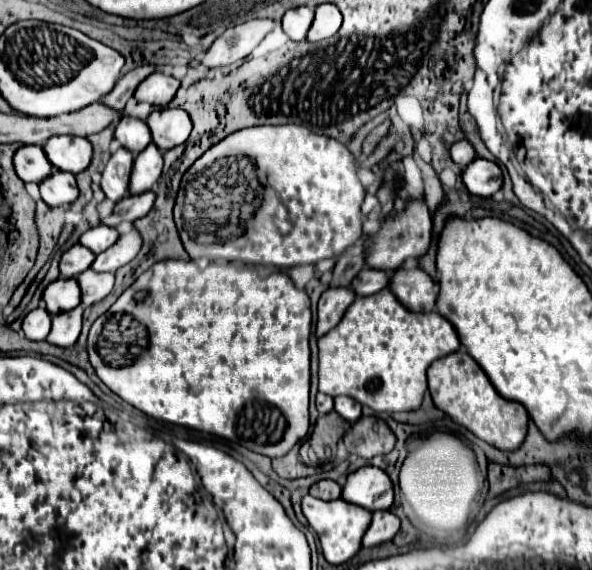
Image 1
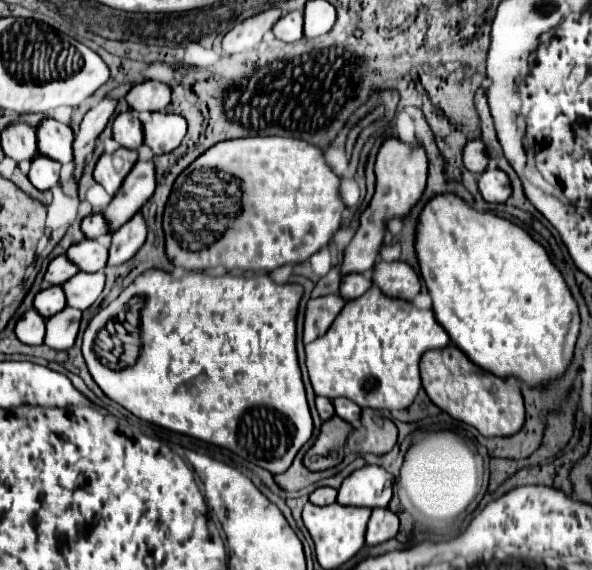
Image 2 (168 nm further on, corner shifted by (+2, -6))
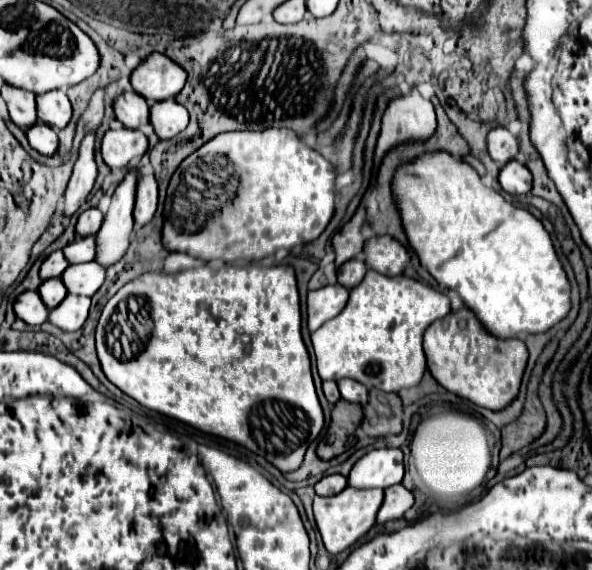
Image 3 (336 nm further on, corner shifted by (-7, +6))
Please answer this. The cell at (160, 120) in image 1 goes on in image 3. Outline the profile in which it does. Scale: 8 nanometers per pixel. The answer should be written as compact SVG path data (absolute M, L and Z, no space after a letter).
M174 98L154 102L150 108L150 124L160 140L170 140L188 126L188 110Z

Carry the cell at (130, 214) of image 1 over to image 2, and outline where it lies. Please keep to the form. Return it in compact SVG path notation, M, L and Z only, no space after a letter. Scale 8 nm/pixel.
M91 214L83 220L81 224L81 230L85 234L85 238L99 238L99 236L105 236L111 232L111 226L107 222L107 218L103 214Z

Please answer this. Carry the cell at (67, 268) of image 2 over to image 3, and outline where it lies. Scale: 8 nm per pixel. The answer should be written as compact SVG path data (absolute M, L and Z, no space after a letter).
M58 250L58 252L52 252L46 260L44 260L44 264L40 266L40 280L48 280L48 278L58 278L58 276L62 276L62 272L66 270L66 266L68 266L68 262L64 260L64 254L62 254L62 250Z

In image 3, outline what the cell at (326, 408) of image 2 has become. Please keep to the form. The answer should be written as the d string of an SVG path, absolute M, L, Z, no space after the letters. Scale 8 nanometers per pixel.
M326 380L326 382L322 382L322 388L324 388L324 396L326 396L326 400L328 400L330 404L336 404L336 402L340 400L340 392L338 392L336 382Z

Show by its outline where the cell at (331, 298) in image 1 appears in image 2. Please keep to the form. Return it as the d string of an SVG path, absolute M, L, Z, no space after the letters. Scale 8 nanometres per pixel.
M329 294L323 298L309 300L307 312L305 312L305 334L303 334L305 344L323 336L343 306L345 306L345 300L339 294Z

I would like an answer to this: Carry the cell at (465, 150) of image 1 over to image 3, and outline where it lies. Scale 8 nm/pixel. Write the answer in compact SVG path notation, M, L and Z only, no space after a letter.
M494 128L488 134L488 152L496 164L504 166L518 154L518 138L506 128Z

